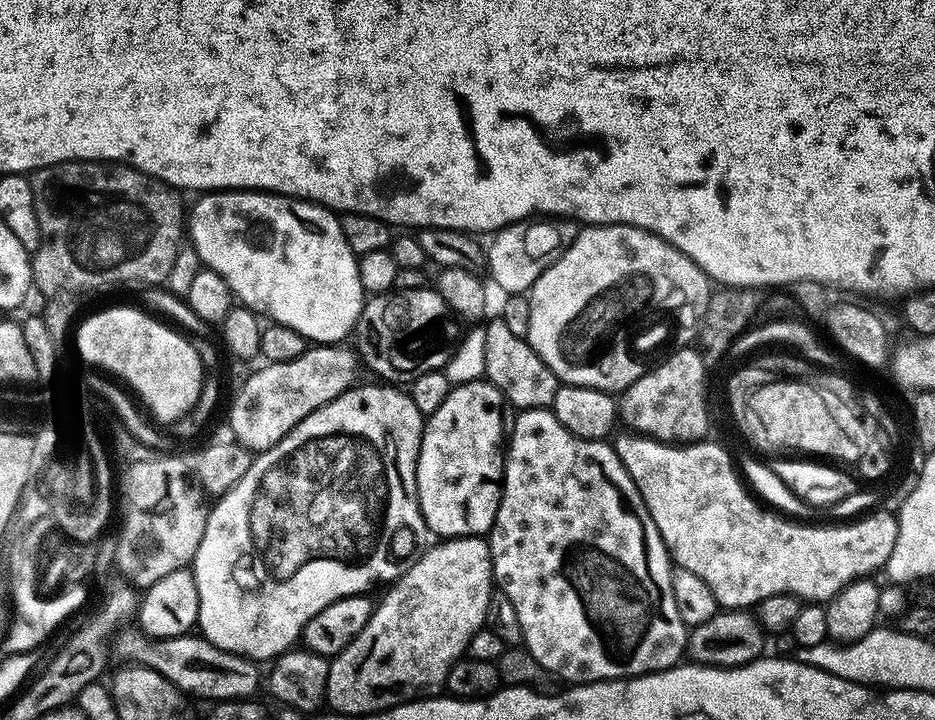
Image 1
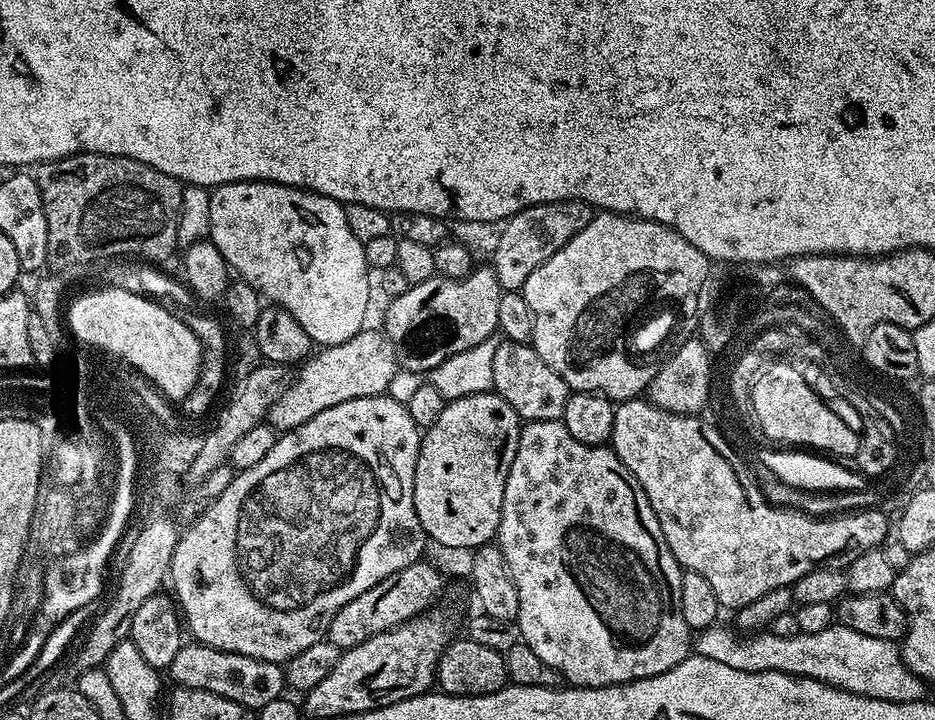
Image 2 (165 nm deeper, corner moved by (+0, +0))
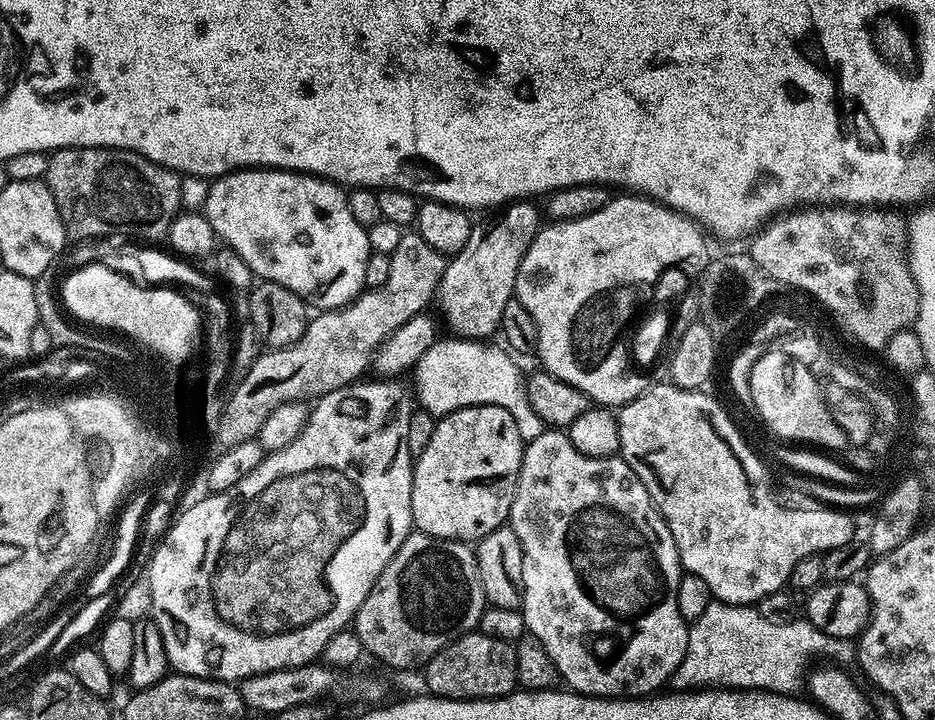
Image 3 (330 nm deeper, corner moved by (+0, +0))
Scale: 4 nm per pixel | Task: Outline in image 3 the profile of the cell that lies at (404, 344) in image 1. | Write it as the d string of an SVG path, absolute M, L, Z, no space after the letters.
M518 200L501 207L493 215L497 215L493 220L488 220L485 224L473 223L472 233L466 246L462 246L460 253L445 263L444 273L439 286L436 287L434 300L437 305L440 303L440 312L444 315L445 322L448 323L449 333L460 338L483 341L485 338L491 337L491 332L495 333L499 329L502 310L506 310L506 302L514 299L518 266L522 262L530 242L542 227L541 209L539 212L532 204L535 203L528 200Z

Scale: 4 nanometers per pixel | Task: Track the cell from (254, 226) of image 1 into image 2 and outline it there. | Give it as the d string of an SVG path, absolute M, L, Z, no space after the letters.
M239 180L233 184L220 184L217 188L211 189L211 193L208 236L214 242L214 246L218 246L218 250L222 250L222 258L226 258L229 269L239 279L254 286L254 290L260 293L265 301L276 304L279 308L290 310L290 314L294 314L294 318L298 318L298 322L302 322L306 334L310 334L313 345L327 346L346 342L346 338L354 338L354 334L362 331L365 327L364 319L368 316L368 275L370 275L370 269L366 262L364 244L358 238L354 238L353 232L350 231L350 226L346 222L344 205L340 201L332 200L328 196L319 196L316 192L310 192L303 188L291 188L288 184L273 184L266 180Z

